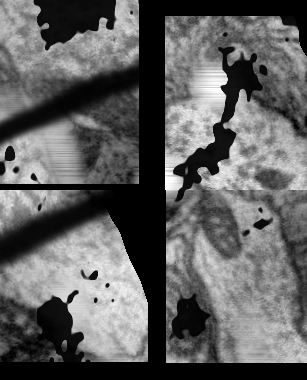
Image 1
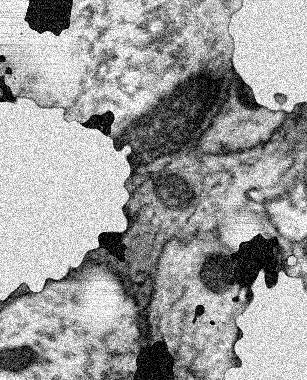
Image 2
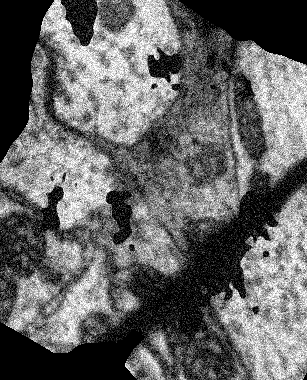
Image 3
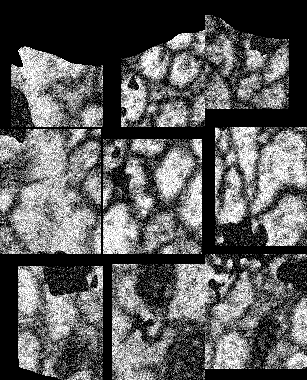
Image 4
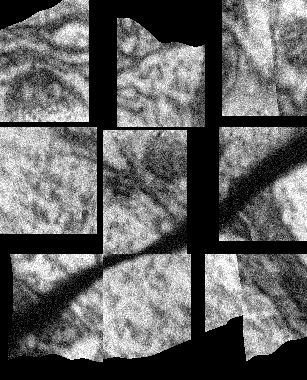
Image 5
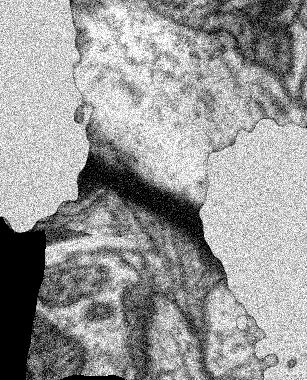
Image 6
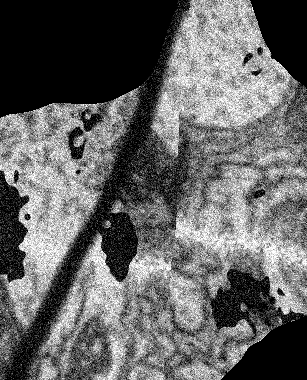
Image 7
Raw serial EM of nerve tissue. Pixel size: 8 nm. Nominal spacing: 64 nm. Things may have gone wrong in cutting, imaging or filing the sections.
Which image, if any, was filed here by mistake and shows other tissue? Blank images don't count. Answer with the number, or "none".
4

